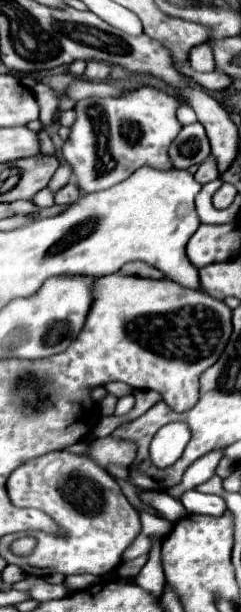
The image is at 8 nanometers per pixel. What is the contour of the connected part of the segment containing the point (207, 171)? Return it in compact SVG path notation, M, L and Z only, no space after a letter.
M212 155L198 167L198 171L196 171L196 181L198 183L210 183L210 181L214 181L214 179L218 179L220 177L220 173L218 173L218 167L216 167L216 159L212 159Z

